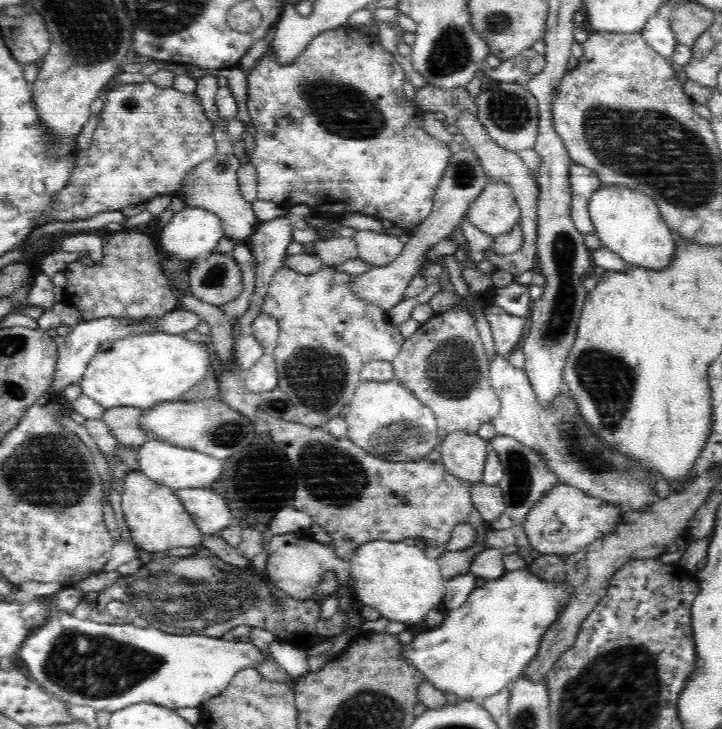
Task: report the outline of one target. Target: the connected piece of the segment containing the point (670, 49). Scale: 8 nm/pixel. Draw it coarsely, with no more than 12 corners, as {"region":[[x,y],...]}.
{"region":[[670,6],[660,8],[640,32],[664,58],[677,43],[669,19]]}

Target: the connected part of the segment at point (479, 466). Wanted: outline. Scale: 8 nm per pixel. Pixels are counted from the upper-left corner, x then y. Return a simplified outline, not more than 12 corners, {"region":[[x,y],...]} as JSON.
{"region":[[450,431],[437,447],[446,470],[482,482],[489,441]]}

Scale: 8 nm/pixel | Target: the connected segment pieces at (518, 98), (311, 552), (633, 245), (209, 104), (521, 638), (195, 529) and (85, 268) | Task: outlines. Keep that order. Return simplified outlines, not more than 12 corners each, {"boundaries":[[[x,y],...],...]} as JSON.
{"boundaries":[[[486,84],[474,102],[499,146],[535,148],[538,100],[526,86]],[[296,533],[272,535],[267,574],[278,589],[312,598],[322,575],[352,586],[349,561]],[[601,184],[589,215],[601,244],[629,265],[663,269],[675,254],[658,205]],[[219,76],[199,78],[218,150],[183,178],[174,195],[220,219],[226,237],[247,243],[260,220],[241,195],[242,160],[217,111]],[[521,568],[473,588],[404,661],[480,700],[523,674],[568,582]],[[138,471],[121,508],[140,550],[202,544],[175,490]],[[108,233],[92,266],[66,265],[84,321],[161,318],[178,307],[157,243]]]}

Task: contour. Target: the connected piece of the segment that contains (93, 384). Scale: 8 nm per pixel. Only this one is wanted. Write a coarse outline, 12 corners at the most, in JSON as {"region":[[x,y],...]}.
{"region":[[181,334],[128,335],[79,384],[105,410],[174,402],[211,365]]}

